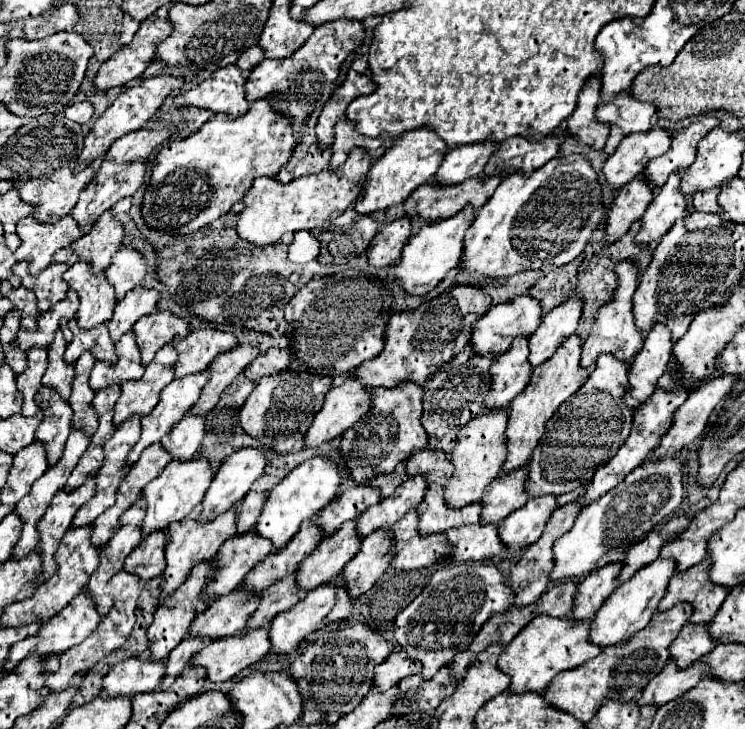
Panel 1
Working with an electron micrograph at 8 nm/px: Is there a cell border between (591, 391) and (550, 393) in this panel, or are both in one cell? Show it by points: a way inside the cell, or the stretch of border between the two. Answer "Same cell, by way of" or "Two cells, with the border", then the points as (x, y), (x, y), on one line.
Two cells, with the border (545, 433), (546, 424), (548, 424), (549, 419), (552, 419), (553, 415), (558, 413), (562, 404), (585, 384), (585, 381), (589, 378), (590, 370)

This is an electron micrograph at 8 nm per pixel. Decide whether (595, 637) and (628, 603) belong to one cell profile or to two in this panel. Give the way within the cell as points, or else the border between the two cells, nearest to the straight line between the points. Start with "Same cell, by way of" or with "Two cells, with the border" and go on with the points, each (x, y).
Same cell, by way of (606, 626)

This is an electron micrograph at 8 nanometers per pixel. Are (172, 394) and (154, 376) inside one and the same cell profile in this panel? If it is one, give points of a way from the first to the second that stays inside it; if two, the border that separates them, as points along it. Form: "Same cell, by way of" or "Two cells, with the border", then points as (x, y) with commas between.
Two cells, with the border (140, 419), (149, 416), (149, 413), (159, 403), (161, 391), (176, 378)

